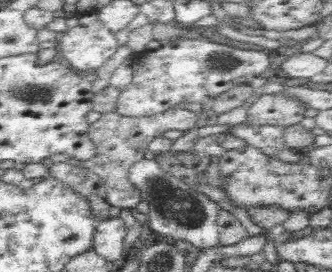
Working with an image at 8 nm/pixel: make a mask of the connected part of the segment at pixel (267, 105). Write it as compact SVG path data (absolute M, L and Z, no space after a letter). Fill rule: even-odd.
M281 93L262 95L247 110L242 125L277 125L283 128L302 120L307 106L284 98Z

